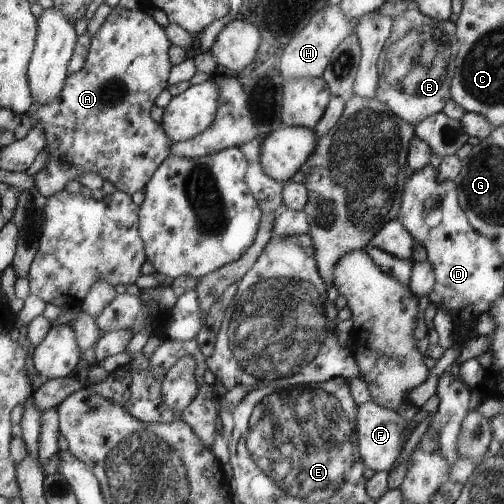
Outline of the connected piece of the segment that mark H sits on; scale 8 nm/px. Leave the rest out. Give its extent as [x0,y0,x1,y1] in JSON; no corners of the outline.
[279,4,356,79]

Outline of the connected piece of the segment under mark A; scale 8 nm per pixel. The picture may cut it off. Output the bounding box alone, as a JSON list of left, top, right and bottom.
[26,6,172,198]

